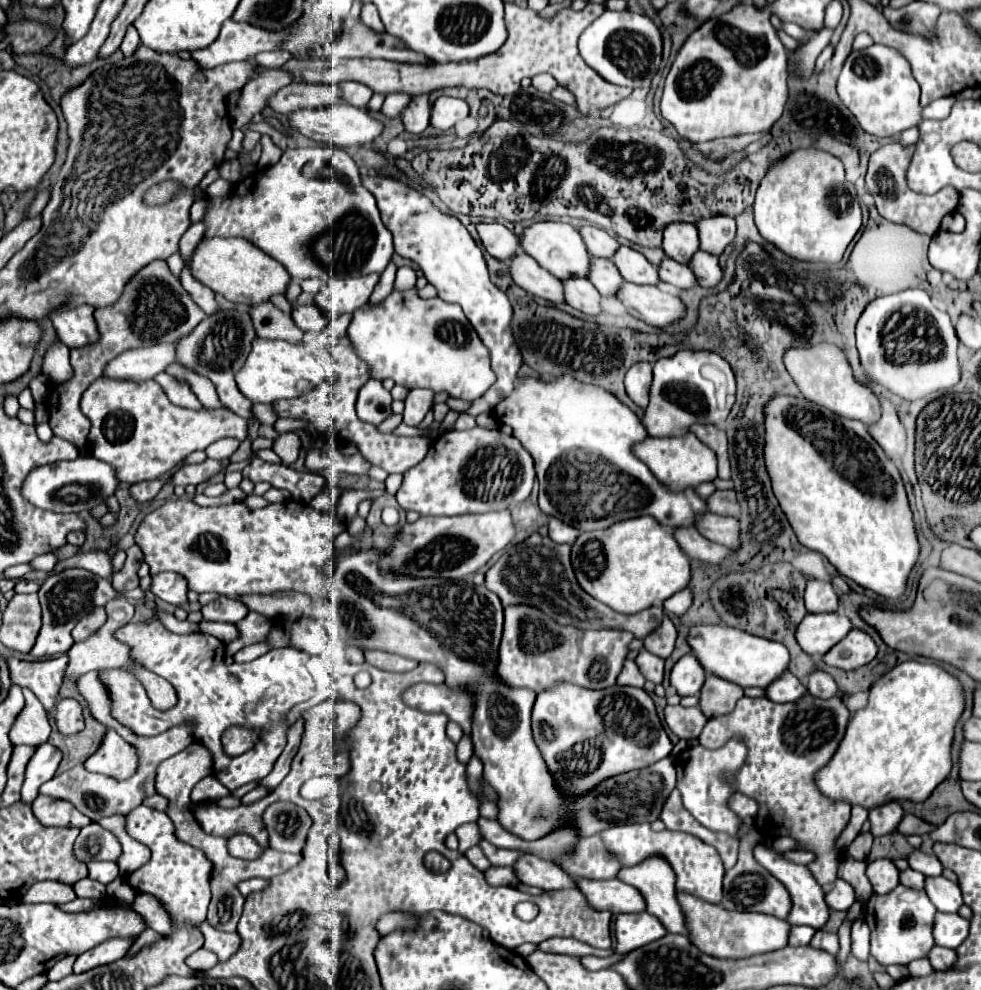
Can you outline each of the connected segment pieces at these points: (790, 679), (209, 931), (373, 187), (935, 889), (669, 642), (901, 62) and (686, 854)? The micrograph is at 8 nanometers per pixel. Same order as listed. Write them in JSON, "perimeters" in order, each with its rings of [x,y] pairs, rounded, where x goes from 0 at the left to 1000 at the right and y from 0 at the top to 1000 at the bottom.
{"perimeters":[[[[798,680],[798,684],[790,686],[790,690],[786,690],[786,694],[782,694],[780,698],[782,698],[782,704],[788,706],[790,710],[812,708],[819,702],[823,702],[823,694],[806,680]]],[[[211,928],[207,932],[203,932],[203,940],[209,946],[211,959],[215,959],[217,963],[221,963],[223,969],[233,969],[242,959],[244,959],[244,944],[242,942],[229,942],[229,940],[221,940],[219,936],[211,934]]],[[[388,177],[370,181],[370,187],[384,201],[388,221],[394,227],[394,231],[401,235],[403,254],[409,260],[419,262],[429,270],[435,284],[445,290],[445,296],[448,296],[445,300],[450,300],[456,306],[470,308],[474,320],[480,324],[490,346],[498,353],[501,373],[505,375],[507,385],[488,403],[484,403],[480,407],[476,417],[486,421],[488,417],[505,413],[505,409],[523,395],[527,375],[533,369],[533,361],[531,361],[529,348],[525,346],[525,338],[521,334],[523,310],[521,310],[515,294],[511,294],[498,282],[492,254],[488,252],[488,247],[478,237],[478,233],[470,227],[468,221],[464,221],[462,217],[450,215],[427,193],[423,193],[423,191],[403,183],[403,181],[388,179]]],[[[945,886],[943,902],[947,904],[949,912],[959,922],[976,922],[978,916],[982,914],[978,894],[967,890],[967,888],[963,888],[963,886]]],[[[680,621],[676,625],[676,629],[655,645],[657,656],[676,666],[680,666],[684,662],[684,658],[688,656],[688,647],[690,647],[690,635]]],[[[888,45],[878,52],[867,52],[855,76],[853,92],[861,108],[888,136],[912,138],[939,122],[937,86],[929,76],[929,66],[908,47]]],[[[645,831],[645,833],[629,833],[611,841],[617,858],[631,868],[635,876],[647,876],[662,866],[676,866],[690,884],[690,902],[702,902],[721,912],[733,912],[737,906],[737,870],[729,856],[717,852],[708,843],[692,841],[692,839],[674,839],[668,841],[662,831]]]]}

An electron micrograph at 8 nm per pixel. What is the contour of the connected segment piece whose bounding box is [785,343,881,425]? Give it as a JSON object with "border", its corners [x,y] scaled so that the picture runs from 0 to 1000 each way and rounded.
{"border":[[[837,346],[831,351],[823,351],[823,353],[817,353],[817,351],[802,353],[800,371],[806,377],[806,381],[810,383],[812,391],[821,403],[825,403],[837,411],[843,411],[845,415],[851,415],[851,419],[855,419],[855,421],[876,423],[882,429],[890,429],[896,425],[896,419],[898,419],[896,403],[890,399],[890,395],[886,391],[882,391],[870,383],[865,365],[861,363],[861,359],[855,351]]]}

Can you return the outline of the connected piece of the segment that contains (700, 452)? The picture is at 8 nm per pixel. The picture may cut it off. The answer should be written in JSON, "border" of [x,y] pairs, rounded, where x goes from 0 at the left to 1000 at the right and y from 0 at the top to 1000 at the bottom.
{"border":[[[706,437],[698,441],[678,441],[678,443],[660,441],[660,445],[647,449],[645,456],[670,484],[674,484],[678,490],[686,494],[710,492],[717,486],[731,484],[731,460],[719,447],[715,447]]]}

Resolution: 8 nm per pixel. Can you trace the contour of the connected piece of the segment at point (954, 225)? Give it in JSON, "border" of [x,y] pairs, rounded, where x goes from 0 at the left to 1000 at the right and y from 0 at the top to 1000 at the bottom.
{"border":[[[971,213],[967,217],[961,219],[961,225],[959,225],[959,233],[969,233],[969,235],[980,235],[984,231],[984,221],[978,213]]]}

